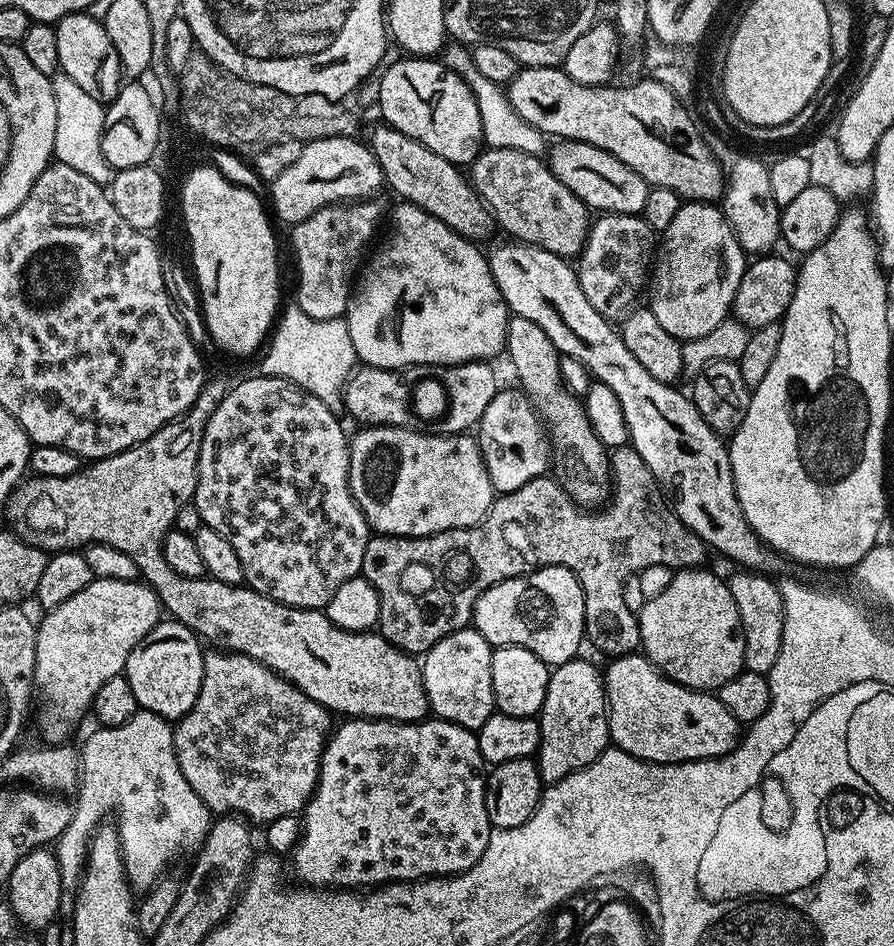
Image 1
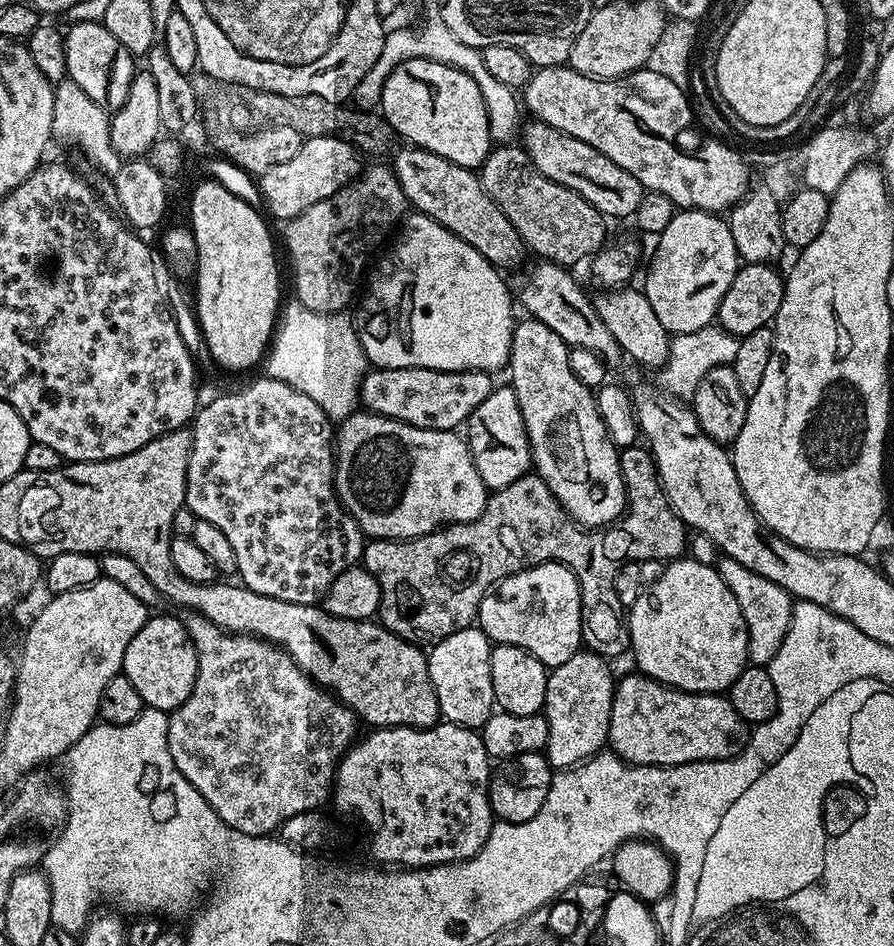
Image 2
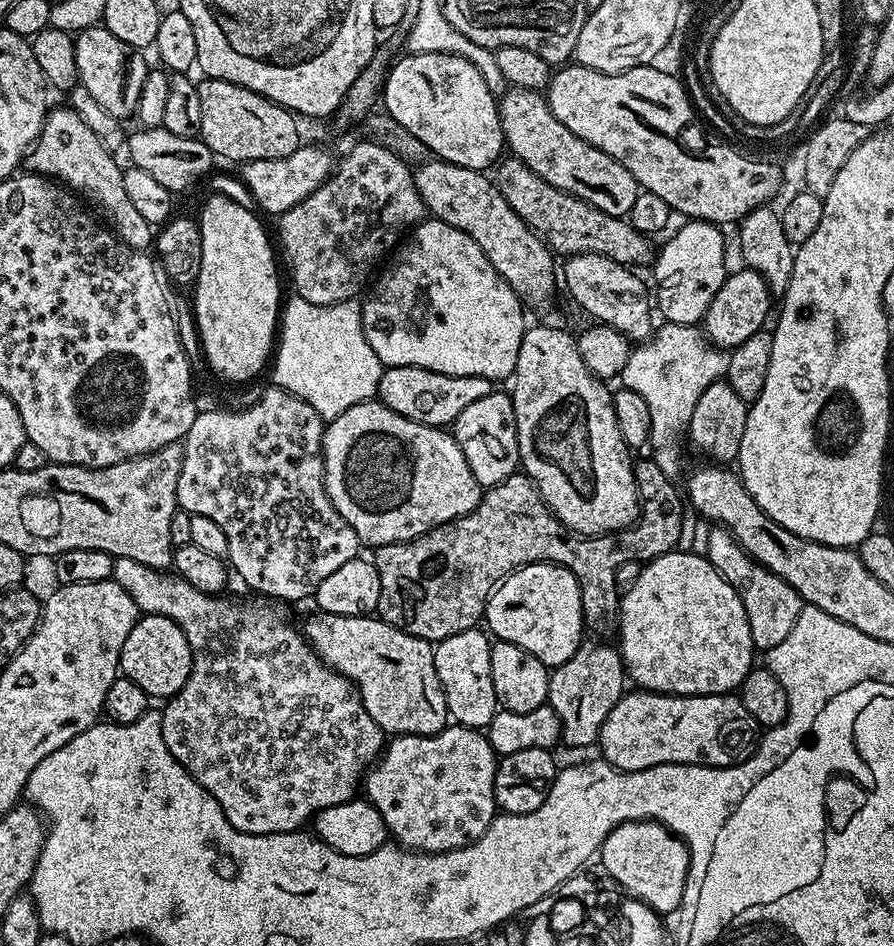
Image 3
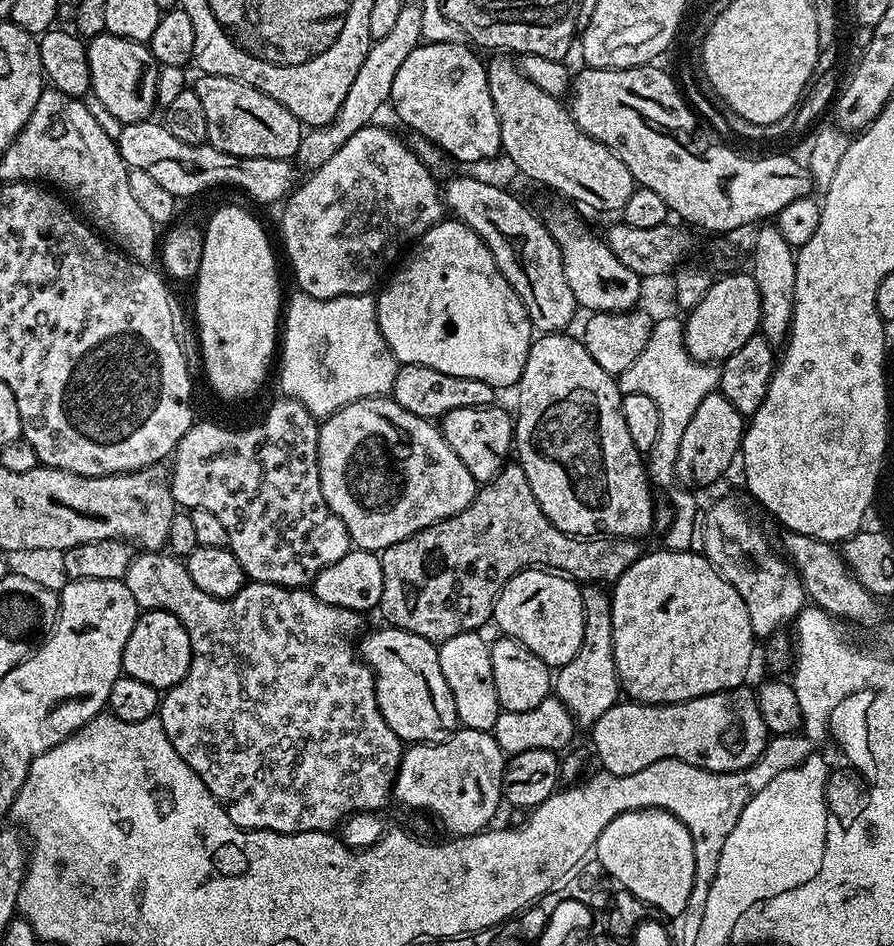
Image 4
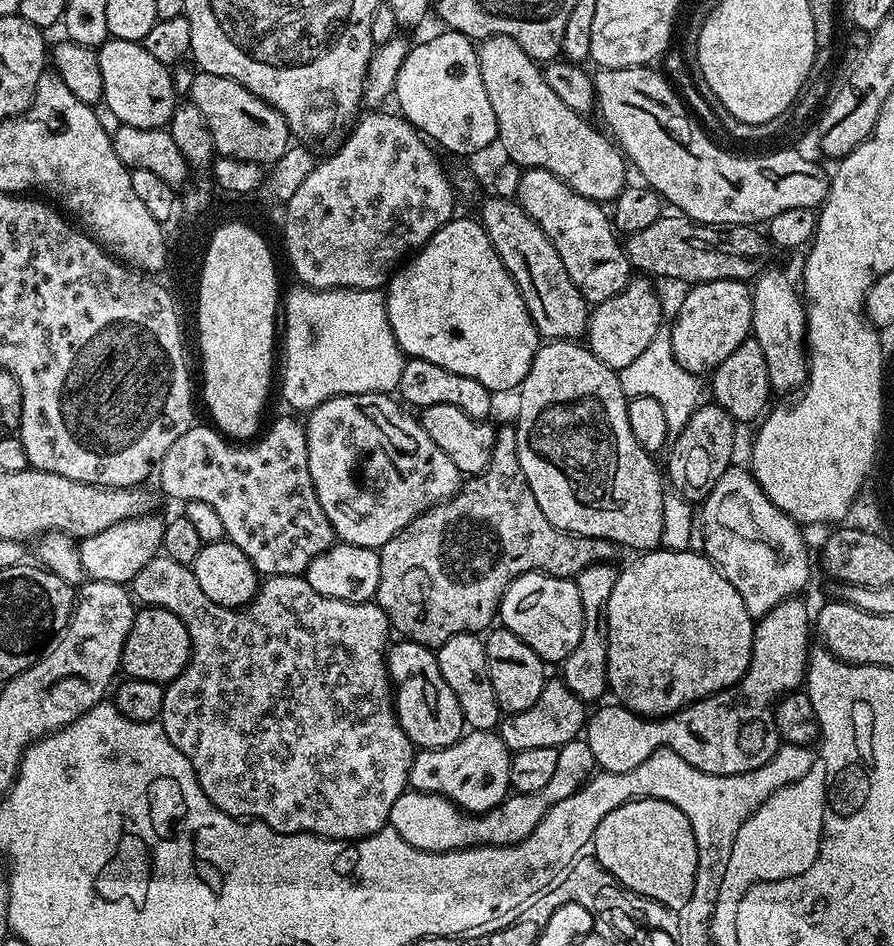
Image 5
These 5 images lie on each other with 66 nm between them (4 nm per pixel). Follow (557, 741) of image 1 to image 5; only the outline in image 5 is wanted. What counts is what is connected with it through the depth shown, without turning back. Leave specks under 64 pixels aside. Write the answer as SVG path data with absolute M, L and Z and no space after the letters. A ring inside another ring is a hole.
M615 563L591 564L586 570L579 572L575 579L578 586L578 598L582 602L582 638L578 638L578 646L570 650L570 654L563 660L562 679L564 684L578 694L578 698L591 702L599 698L603 692L609 691L608 686L608 603L610 594L614 594L614 582L618 575Z

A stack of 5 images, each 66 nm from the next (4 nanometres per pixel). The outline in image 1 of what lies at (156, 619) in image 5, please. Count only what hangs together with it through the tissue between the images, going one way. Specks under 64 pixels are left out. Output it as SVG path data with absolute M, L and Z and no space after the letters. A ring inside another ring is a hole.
M164 618L152 627L142 642L138 642L138 646L134 646L134 650L130 650L122 675L130 682L130 690L134 690L136 703L143 711L175 722L191 710L198 698L204 673L204 653L196 633L179 620Z

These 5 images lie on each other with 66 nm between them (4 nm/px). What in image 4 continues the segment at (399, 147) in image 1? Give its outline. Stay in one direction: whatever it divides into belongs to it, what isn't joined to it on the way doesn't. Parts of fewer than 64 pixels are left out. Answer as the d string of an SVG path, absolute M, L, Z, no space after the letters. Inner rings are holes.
M457 174L443 185L442 195L447 211L484 239L490 254L494 254L494 262L498 262L498 270L522 298L533 329L540 334L563 333L578 313L578 305L574 290L566 283L560 247L548 232L547 223L539 220L514 193L488 180Z

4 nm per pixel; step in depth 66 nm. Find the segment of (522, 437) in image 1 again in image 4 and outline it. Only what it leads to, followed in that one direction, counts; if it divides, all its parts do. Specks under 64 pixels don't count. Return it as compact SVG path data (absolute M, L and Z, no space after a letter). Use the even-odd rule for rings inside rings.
M500 407L450 410L438 424L450 450L454 450L458 458L462 458L466 470L470 470L470 474L480 486L495 478L505 464L509 463L514 452L514 416L509 409L507 412Z

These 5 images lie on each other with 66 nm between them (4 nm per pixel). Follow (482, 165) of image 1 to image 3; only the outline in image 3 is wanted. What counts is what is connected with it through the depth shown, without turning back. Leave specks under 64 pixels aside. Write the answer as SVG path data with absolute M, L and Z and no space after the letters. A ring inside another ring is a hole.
M501 159L495 172L494 183L500 189L502 198L510 202L510 210L514 210L514 214L518 214L518 218L522 218L526 226L530 226L536 235L541 236L557 257L567 258L589 252L602 254L614 262L629 266L653 263L653 241L634 230L627 219L606 214L590 206L585 200L579 200L568 192L560 192L558 186L550 186L546 178L538 178L538 174L530 170L530 166L518 159Z

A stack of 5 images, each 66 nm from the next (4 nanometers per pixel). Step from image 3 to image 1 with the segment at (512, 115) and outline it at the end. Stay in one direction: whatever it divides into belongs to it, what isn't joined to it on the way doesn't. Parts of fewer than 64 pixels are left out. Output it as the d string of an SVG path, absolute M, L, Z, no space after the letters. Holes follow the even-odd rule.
M560 140L553 143L546 156L546 163L558 178L589 209L600 214L621 212L627 216L643 213L649 185L626 162L614 158L604 148L581 140ZM552 152L552 153L551 153ZM597 208L597 209L596 209Z

